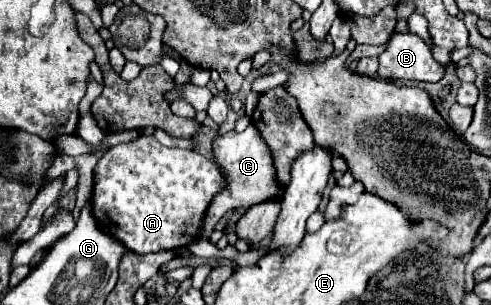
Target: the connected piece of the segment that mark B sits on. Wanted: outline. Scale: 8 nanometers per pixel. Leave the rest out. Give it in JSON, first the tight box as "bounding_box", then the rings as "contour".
{"bounding_box":[378,33,444,83],"contour":[[[394,33],[378,59],[378,75],[382,79],[414,79],[436,83],[444,75],[444,67],[432,59],[432,51],[424,39],[414,33]]]}

